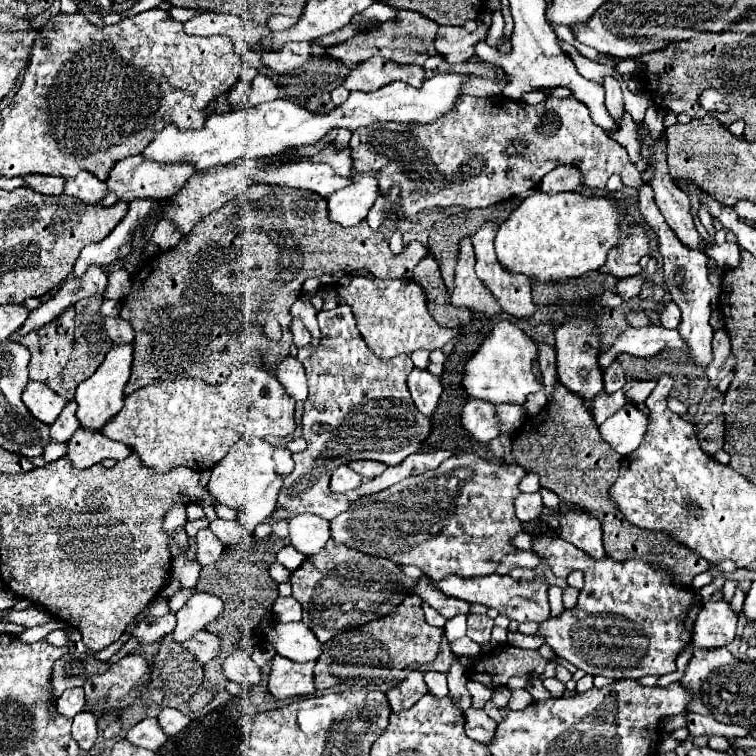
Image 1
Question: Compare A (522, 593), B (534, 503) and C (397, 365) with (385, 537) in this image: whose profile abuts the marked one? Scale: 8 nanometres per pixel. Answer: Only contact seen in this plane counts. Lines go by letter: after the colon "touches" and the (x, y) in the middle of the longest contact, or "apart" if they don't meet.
A: touches (462, 576)
B: touches (514, 508)
C: touches (391, 485)

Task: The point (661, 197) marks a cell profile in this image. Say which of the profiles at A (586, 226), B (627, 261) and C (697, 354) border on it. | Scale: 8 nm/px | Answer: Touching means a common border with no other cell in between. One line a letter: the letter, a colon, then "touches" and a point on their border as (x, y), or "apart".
A: apart
B: apart
C: touches (668, 223)

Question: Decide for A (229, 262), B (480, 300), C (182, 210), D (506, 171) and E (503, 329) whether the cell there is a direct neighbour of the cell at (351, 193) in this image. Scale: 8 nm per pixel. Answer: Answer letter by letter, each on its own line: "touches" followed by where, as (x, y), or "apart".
A: touches (336, 222)
B: apart
C: touches (343, 187)
D: touches (369, 174)
E: apart

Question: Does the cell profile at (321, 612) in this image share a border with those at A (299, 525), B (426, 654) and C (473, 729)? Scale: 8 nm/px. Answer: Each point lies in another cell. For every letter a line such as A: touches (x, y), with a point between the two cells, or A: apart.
A: touches (320, 548)
B: touches (369, 621)
C: apart

